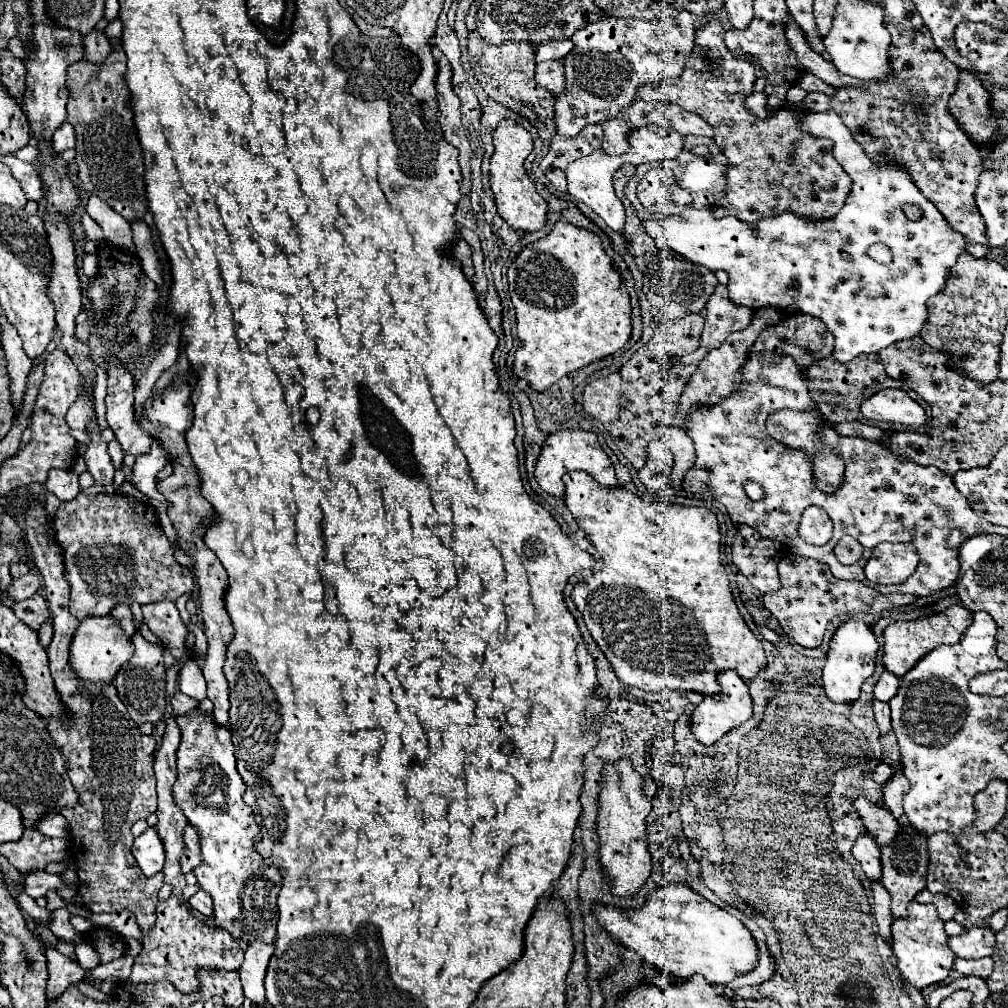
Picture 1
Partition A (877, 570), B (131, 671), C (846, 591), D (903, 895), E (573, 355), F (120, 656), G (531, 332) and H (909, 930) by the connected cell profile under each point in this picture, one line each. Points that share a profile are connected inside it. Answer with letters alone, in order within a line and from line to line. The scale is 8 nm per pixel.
A
B
C
D
E G
F
H

